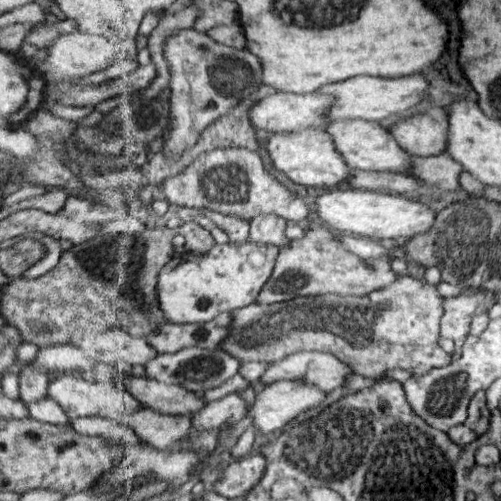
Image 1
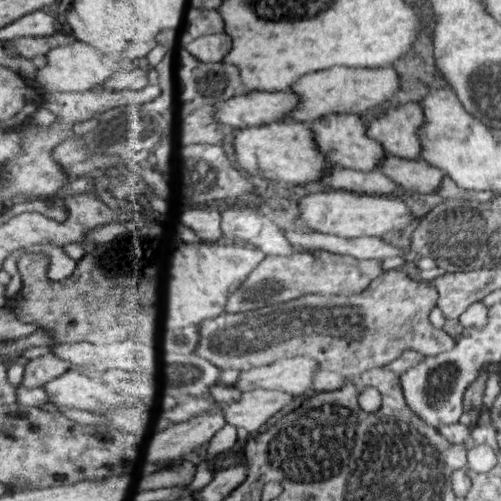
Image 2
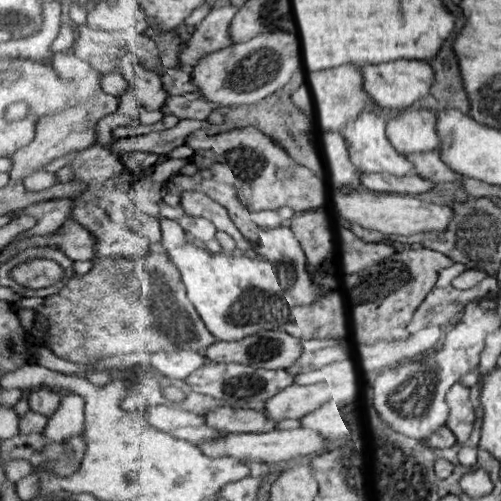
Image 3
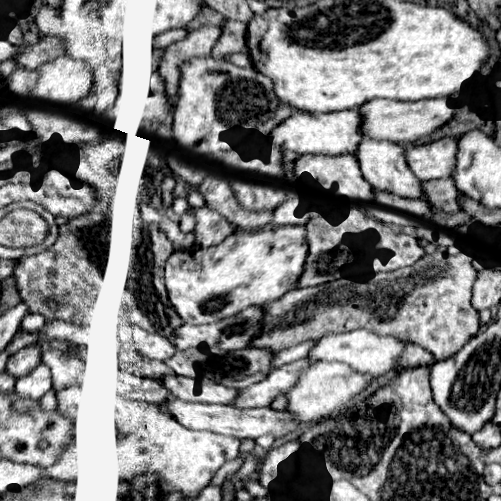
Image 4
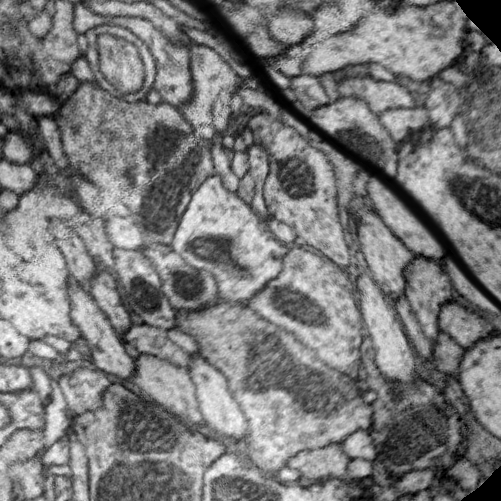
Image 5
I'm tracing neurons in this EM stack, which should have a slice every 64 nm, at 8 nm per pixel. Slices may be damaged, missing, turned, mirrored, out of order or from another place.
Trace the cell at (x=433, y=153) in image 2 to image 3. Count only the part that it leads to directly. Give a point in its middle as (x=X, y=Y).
(x=498, y=160)

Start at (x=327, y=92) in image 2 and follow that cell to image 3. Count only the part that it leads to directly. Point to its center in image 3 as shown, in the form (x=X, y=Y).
(x=400, y=85)

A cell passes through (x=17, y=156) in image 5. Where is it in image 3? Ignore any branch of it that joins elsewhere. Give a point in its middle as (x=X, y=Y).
(x=44, y=402)

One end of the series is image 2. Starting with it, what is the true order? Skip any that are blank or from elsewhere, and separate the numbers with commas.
2, 1, 4, 5, 3

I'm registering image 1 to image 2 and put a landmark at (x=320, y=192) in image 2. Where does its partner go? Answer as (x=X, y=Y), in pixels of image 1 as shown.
(x=325, y=191)

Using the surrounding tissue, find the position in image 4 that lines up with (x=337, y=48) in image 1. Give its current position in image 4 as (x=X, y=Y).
(x=347, y=70)

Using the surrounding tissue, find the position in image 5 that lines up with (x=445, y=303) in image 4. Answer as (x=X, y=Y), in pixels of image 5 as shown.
(x=291, y=431)

